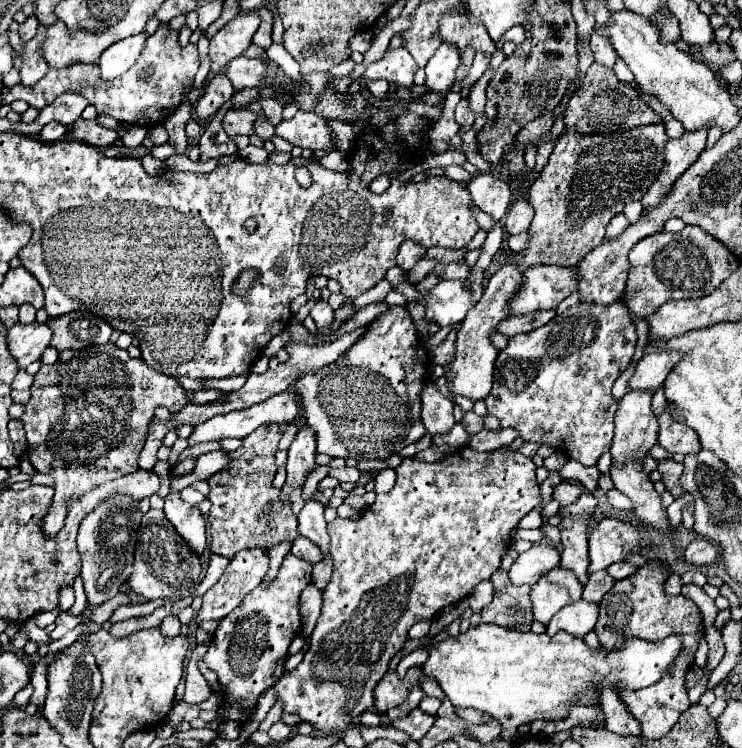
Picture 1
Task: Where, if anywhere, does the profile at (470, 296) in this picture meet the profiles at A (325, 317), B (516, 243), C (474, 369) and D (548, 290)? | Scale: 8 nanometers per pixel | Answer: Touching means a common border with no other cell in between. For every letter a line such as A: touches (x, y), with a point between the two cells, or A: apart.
A: apart
B: apart
C: touches (475, 304)
D: apart

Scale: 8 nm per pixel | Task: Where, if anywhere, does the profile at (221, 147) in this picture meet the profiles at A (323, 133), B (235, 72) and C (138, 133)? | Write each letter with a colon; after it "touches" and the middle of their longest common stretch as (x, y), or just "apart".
A: apart
B: apart
C: apart

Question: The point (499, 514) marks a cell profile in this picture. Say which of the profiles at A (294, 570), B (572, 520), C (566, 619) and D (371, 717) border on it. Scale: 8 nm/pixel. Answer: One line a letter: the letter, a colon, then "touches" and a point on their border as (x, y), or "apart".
A: touches (279, 678)
B: apart
C: apart
D: touches (363, 712)

